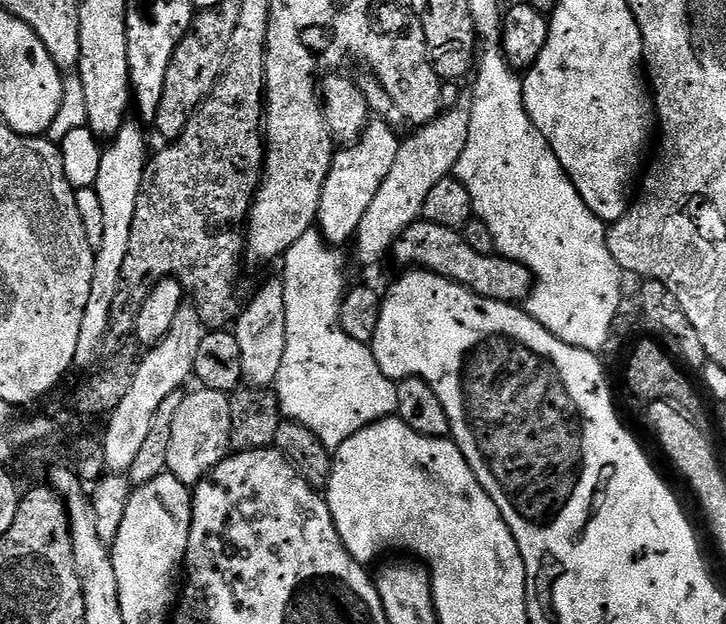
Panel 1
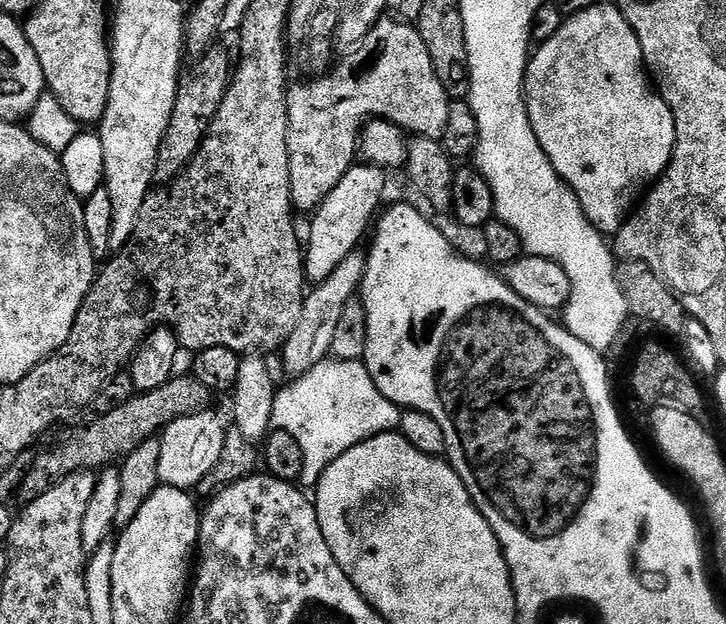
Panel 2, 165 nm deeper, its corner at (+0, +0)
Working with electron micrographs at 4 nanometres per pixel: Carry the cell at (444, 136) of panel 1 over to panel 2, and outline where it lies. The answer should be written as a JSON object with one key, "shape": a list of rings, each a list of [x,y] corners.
{"shape":[[[357,250],[342,258],[338,270],[330,274],[321,284],[315,285],[305,295],[302,314],[294,326],[294,334],[284,343],[282,355],[284,355],[284,372],[288,378],[295,378],[314,370],[323,360],[329,359],[330,342],[338,326],[346,302],[357,299],[364,282],[364,262],[366,256],[363,251]]]}

